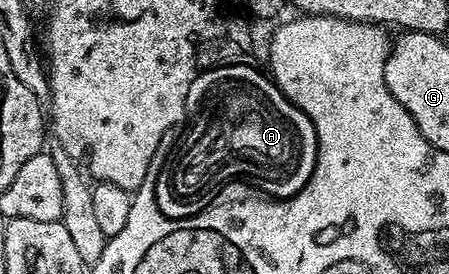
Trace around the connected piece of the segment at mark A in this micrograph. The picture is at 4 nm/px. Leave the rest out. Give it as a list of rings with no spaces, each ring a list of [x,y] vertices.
[[[252,63],[218,65],[215,69],[206,69],[197,73],[195,79],[190,83],[190,91],[186,95],[186,109],[190,114],[190,121],[192,117],[192,126],[185,131],[184,138],[180,141],[180,146],[165,159],[164,166],[160,169],[160,174],[156,178],[154,177],[156,202],[162,211],[162,215],[167,217],[194,217],[196,213],[200,213],[203,209],[213,204],[214,196],[212,197],[212,192],[215,191],[216,185],[222,184],[223,181],[249,181],[252,184],[249,186],[255,187],[259,192],[270,197],[283,199],[293,197],[310,179],[310,175],[314,171],[314,163],[316,162],[316,129],[312,125],[312,120],[296,105],[293,105],[291,101],[287,101],[284,98],[283,91],[276,86],[276,82],[272,80],[271,76],[264,74],[263,77],[252,66]]]

